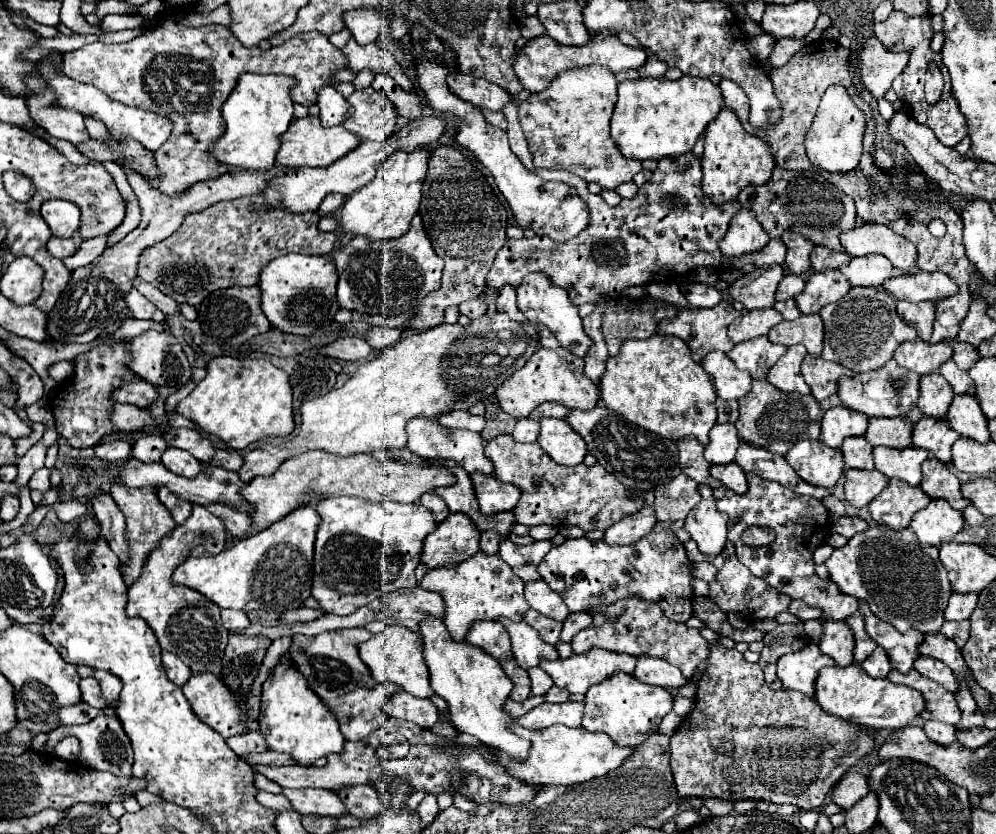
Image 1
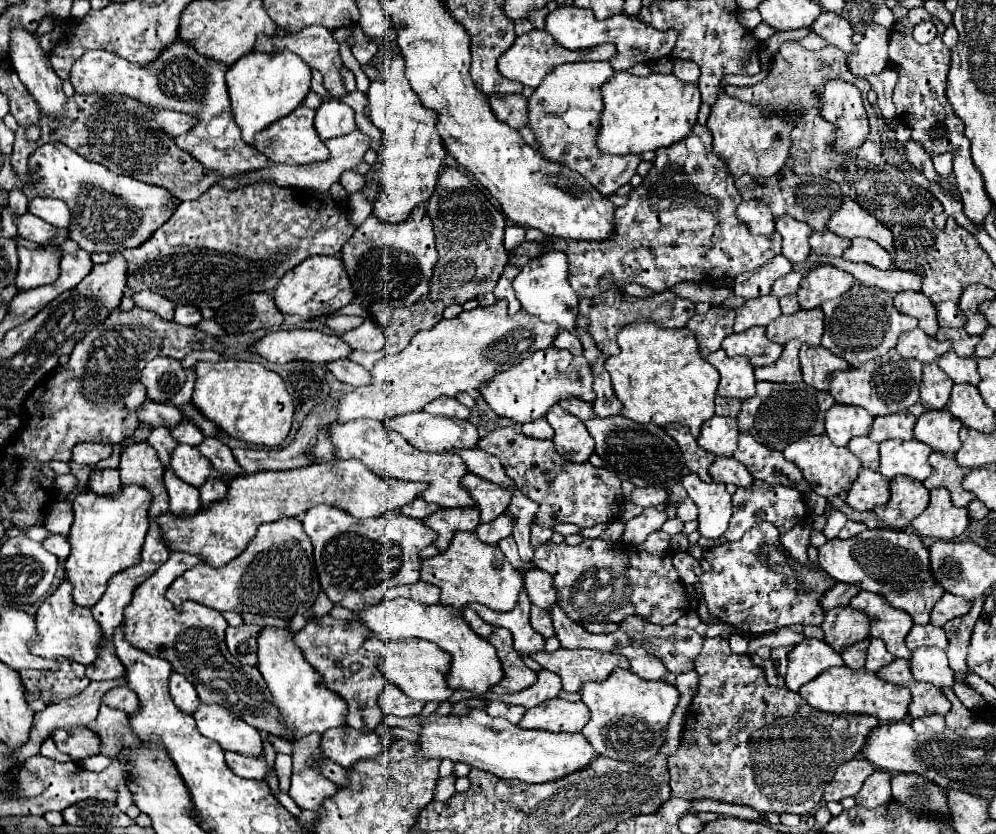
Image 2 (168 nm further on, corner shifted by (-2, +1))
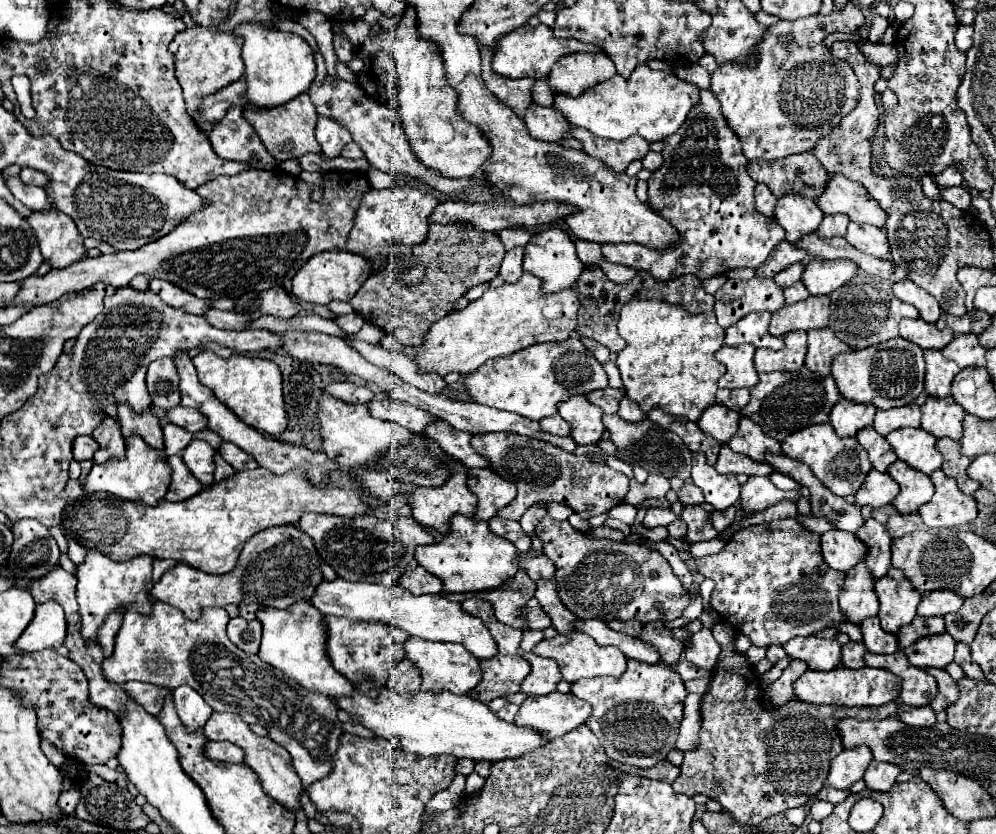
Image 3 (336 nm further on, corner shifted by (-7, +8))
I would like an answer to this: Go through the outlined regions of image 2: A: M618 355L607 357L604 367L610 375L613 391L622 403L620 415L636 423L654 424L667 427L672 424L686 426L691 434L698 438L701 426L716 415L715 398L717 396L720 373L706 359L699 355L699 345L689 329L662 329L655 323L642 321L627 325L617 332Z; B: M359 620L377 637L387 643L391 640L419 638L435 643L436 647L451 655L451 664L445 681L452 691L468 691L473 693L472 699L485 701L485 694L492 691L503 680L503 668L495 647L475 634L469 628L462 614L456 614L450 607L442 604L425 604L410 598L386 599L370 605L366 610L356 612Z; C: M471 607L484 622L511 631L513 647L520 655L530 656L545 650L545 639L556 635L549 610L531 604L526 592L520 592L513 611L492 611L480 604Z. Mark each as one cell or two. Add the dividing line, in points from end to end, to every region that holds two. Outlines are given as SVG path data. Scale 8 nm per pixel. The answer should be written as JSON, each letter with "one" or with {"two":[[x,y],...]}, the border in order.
{"A":"one","B":"one","C":{"two":[[531,604],[529,608],[529,623],[545,638]]}}

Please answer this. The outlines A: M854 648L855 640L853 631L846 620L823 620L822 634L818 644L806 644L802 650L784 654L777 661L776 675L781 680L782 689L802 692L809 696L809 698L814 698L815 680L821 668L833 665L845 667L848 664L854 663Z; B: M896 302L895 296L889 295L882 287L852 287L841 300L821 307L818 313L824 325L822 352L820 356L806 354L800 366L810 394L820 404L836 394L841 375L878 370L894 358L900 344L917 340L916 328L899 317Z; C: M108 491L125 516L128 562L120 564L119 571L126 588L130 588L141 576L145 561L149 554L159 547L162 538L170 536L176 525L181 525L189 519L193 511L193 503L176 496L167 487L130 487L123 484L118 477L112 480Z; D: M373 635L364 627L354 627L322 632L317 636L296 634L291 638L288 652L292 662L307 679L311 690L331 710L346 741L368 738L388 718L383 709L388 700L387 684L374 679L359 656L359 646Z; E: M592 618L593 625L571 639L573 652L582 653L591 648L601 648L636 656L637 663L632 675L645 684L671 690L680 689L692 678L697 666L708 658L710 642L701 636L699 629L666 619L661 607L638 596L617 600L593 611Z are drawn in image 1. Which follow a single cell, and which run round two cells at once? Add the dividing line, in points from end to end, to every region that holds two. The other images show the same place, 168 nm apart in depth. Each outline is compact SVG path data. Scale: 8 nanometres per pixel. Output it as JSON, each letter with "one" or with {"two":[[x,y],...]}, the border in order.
{"A":{"two":[[818,644],[817,647],[828,655],[835,664]]},"B":{"two":[[820,357],[836,361],[853,373]]},"C":{"two":[[157,487],[157,498],[164,505],[176,524]]},"D":"one","E":{"two":[[636,656],[643,654],[665,659],[672,663],[688,679]]}}

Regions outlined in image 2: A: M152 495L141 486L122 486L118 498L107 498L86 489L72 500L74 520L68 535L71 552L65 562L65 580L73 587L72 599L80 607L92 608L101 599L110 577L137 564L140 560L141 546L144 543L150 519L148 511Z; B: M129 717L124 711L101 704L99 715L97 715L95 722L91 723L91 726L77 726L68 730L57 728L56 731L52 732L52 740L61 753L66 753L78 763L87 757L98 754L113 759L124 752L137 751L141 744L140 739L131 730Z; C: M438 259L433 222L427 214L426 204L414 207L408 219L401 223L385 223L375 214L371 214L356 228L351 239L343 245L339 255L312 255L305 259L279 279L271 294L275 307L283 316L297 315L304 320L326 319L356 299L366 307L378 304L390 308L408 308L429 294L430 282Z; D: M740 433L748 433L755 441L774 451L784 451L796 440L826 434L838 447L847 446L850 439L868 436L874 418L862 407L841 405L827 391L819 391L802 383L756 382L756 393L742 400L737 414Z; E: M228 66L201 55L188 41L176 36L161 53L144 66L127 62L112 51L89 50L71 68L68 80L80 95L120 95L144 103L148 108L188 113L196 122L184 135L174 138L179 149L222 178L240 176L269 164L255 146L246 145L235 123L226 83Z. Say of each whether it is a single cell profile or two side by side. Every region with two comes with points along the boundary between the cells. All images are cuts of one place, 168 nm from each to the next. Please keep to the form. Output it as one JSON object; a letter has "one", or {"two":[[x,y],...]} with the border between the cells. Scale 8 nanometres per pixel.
{"A":"one","B":{"two":[[87,728],[98,736],[98,753]]},"C":{"two":[[339,255],[348,277],[355,299]]},"D":{"two":[[835,403],[824,414],[823,426],[826,433]]},"E":"one"}

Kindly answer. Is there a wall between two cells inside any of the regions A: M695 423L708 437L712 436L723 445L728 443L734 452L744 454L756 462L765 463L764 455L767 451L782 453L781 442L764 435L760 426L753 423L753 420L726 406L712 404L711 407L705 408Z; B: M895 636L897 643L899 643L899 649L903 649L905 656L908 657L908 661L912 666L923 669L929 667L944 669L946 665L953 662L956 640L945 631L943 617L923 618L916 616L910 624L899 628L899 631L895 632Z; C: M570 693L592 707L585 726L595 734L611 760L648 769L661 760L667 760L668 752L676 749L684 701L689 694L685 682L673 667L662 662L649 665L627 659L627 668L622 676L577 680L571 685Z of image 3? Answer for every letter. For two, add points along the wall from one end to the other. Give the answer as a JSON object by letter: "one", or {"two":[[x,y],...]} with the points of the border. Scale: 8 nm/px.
{"A":{"two":[[741,416],[735,433],[727,442]]},"B":{"two":[[944,631],[939,634],[924,635],[903,649]]},"C":"one"}

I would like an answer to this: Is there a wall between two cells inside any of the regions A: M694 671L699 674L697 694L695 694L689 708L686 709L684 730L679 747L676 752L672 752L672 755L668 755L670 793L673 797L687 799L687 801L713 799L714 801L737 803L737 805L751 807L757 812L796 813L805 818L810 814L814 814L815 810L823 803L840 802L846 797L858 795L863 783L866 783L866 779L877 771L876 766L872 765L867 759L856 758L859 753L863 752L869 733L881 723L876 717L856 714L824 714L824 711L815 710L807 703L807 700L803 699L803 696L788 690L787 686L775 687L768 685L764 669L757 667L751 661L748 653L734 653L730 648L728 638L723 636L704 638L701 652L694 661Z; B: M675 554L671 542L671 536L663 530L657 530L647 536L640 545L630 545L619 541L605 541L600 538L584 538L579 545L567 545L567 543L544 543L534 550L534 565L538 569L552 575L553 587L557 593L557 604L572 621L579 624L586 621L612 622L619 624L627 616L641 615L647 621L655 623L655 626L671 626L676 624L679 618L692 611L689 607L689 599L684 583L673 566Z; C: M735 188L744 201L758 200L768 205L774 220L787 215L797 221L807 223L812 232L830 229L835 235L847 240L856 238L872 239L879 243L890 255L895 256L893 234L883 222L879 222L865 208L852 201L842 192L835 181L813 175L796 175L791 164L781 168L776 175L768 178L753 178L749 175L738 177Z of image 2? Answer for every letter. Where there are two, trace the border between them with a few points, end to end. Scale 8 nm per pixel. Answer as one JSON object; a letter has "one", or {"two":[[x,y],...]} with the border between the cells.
{"A":{"two":[[855,758],[843,762],[834,771],[830,781],[824,787],[823,802]]},"B":"one","C":{"two":[[846,196],[843,199],[842,205],[827,220],[827,228]]}}

